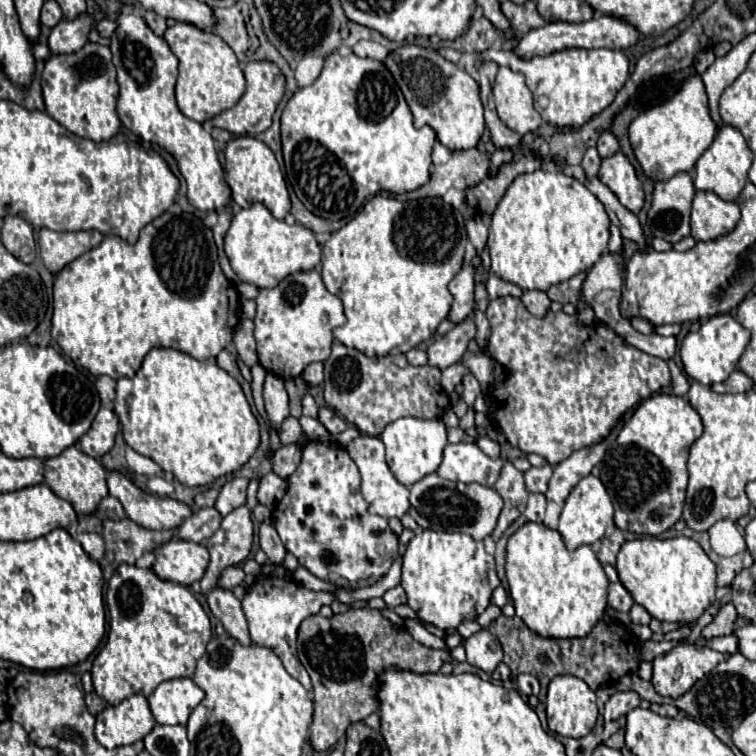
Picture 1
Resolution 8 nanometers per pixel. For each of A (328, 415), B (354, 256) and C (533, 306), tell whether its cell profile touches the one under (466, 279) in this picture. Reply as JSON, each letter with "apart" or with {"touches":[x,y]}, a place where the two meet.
{"A":"apart","B":{"touches":[450,291]},"C":"apart"}

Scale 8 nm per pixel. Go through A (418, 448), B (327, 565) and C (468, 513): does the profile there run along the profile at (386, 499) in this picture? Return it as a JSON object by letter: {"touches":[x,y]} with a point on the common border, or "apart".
{"A":{"touches":[389,467]},"B":{"touches":[359,487]},"C":{"touches":[409,501]}}

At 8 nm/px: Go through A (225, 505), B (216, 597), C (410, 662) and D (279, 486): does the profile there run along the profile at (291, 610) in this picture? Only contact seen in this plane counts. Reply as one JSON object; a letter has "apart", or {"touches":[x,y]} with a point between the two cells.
{"A":"apart","B":{"touches":[247,622]},"C":{"touches":[298,655]},"D":"apart"}

